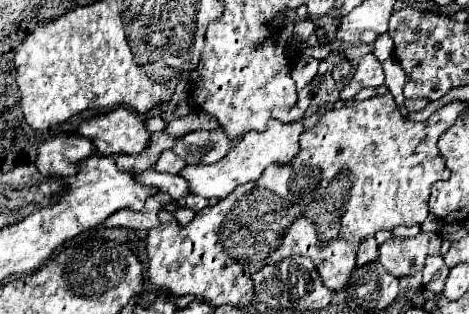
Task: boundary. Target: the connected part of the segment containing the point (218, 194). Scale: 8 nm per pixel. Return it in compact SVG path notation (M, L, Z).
M271 118L263 132L249 132L235 148L231 148L227 152L227 156L223 156L215 164L185 166L181 170L181 176L185 180L189 180L189 188L193 194L205 196L205 198L225 198L229 192L233 192L233 188L247 184L251 180L257 180L269 164L291 162L299 154L299 136L303 132L305 132L303 118L295 120L293 124L283 124L283 122Z

